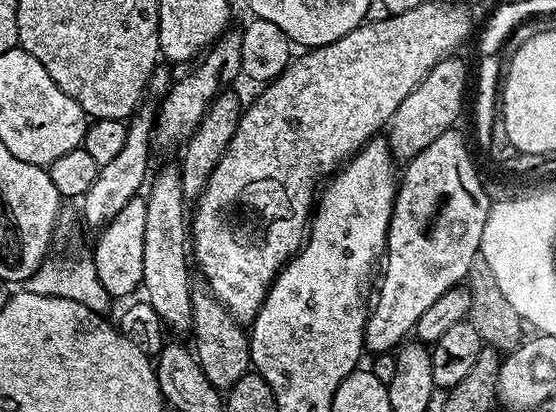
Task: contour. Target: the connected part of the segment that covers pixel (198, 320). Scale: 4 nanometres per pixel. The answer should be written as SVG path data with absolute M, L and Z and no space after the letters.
M204 289L192 292L192 326L190 328L194 354L200 363L202 373L210 377L216 387L227 389L234 386L243 375L249 374L252 353L248 349L249 332L236 322L227 307Z

